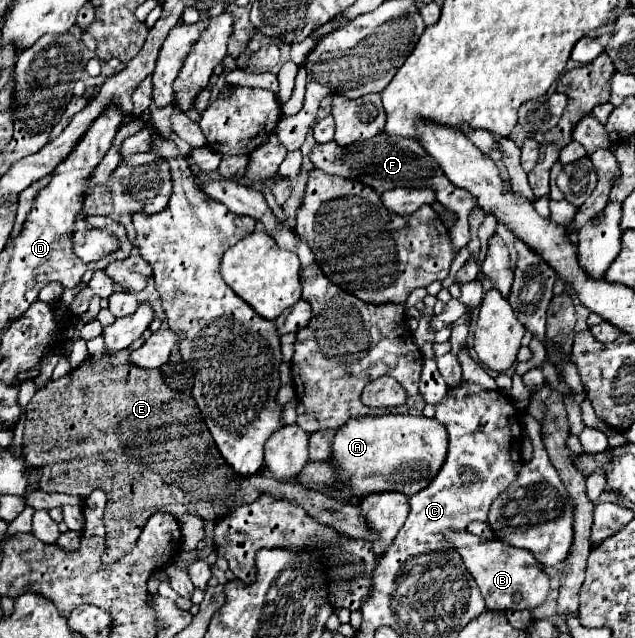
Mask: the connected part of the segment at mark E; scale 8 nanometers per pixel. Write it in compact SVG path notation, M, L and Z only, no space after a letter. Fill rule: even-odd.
M123 349L123 351L117 351L113 355L101 355L101 357L89 357L85 359L77 369L69 371L67 375L55 379L55 381L49 381L47 387L39 389L33 399L29 401L27 405L27 425L25 425L25 433L23 433L23 453L25 453L25 461L29 467L39 467L41 469L41 481L39 481L39 487L41 491L47 491L47 493L69 493L69 495L79 495L79 497L87 497L93 489L103 489L107 491L107 507L105 507L105 529L107 529L107 543L105 543L105 553L103 553L103 563L115 563L119 561L121 557L125 557L137 543L147 519L157 513L157 511L165 511L165 513L171 513L175 517L181 517L183 513L191 513L191 515L197 515L201 519L211 519L215 521L217 517L221 517L225 511L233 509L233 507L239 507L243 503L251 503L255 501L259 495L263 493L269 493L269 495L277 495L277 497L283 497L299 507L305 507L305 511L309 513L309 517L313 517L315 521L319 523L325 523L329 527L333 527L335 531L345 531L345 535L353 537L353 539L373 539L373 533L365 527L365 517L361 515L361 509L359 505L355 503L349 503L349 501L339 501L327 493L321 493L321 491L315 491L315 489L305 489L301 483L293 481L293 483L287 483L287 481L279 481L279 479L273 479L269 473L253 473L253 475L239 475L229 463L225 463L223 455L219 453L215 441L211 439L211 433L197 409L197 403L191 395L179 395L179 393L173 393L163 377L161 377L161 371L159 369L143 369L143 367L137 367L135 363L129 361L129 349Z

